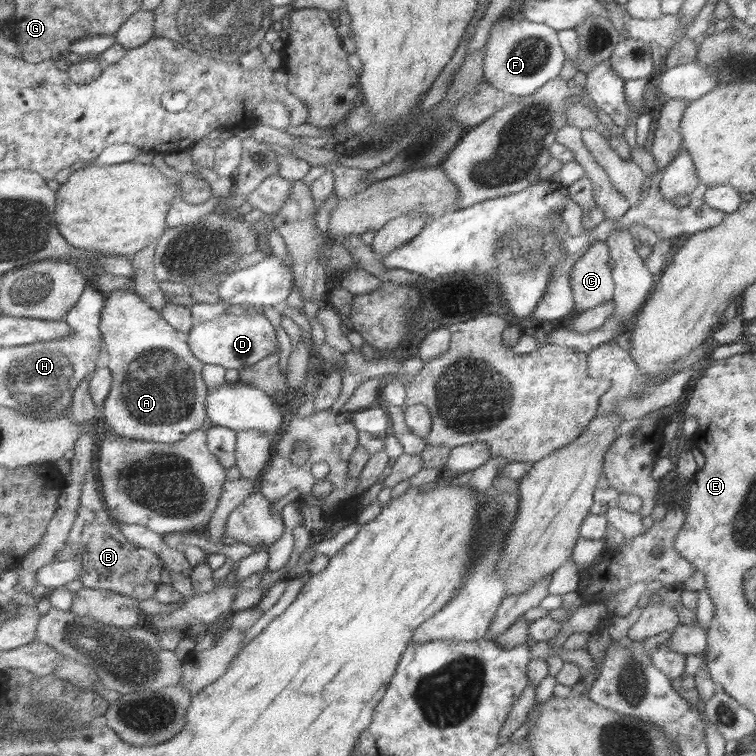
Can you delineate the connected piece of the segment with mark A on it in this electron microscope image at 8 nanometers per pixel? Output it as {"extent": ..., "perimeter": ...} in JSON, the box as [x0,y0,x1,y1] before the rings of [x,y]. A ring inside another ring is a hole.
{"extent":[100,286,210,444],"perimeter":[[[123,286],[123,288],[109,293],[104,302],[106,303],[102,306],[100,314],[100,330],[103,332],[104,340],[106,341],[105,347],[109,354],[108,366],[113,371],[113,386],[111,394],[109,394],[105,402],[103,415],[108,430],[122,438],[133,441],[159,442],[164,444],[185,441],[192,433],[195,433],[199,428],[203,428],[203,424],[209,420],[207,402],[210,398],[210,388],[204,379],[204,366],[206,364],[196,357],[190,344],[180,337],[179,331],[165,320],[161,312],[155,310],[149,302],[145,302],[143,296],[135,291],[134,286]]]}

